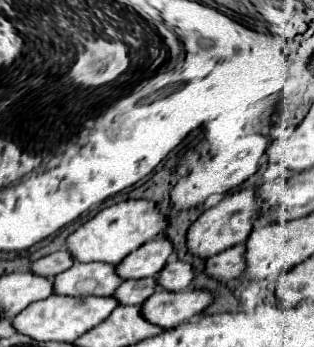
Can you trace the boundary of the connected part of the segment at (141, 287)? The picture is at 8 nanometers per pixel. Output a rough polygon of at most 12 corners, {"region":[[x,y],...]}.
{"region":[[130,279],[114,291],[118,305],[142,305],[156,279]]}

